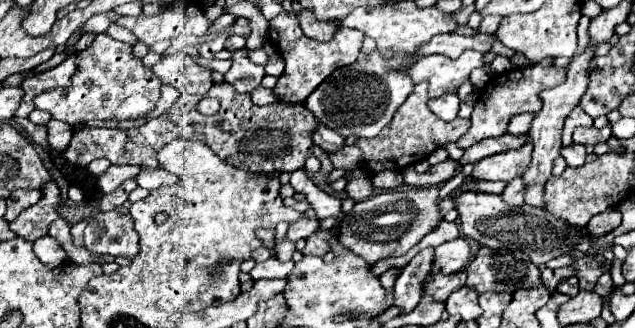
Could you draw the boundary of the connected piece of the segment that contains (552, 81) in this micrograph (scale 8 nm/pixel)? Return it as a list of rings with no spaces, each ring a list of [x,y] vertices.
[[[551,59],[549,61],[541,61],[537,65],[529,65],[525,69],[511,69],[507,73],[501,73],[497,77],[493,77],[487,87],[483,89],[481,97],[475,103],[473,115],[471,115],[471,127],[469,131],[457,141],[457,147],[467,149],[469,145],[487,139],[487,137],[501,137],[507,131],[507,123],[513,115],[517,113],[537,113],[541,109],[541,101],[539,101],[539,93],[543,89],[555,87],[561,81],[565,81],[565,71],[563,69],[555,69]]]

